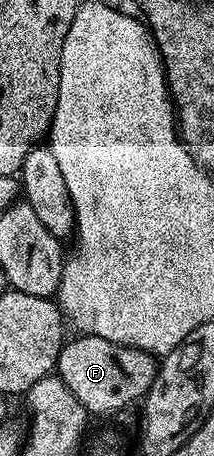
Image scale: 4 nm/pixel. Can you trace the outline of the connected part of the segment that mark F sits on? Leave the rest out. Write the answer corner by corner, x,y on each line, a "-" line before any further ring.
74,335
71,341
69,338
63,344
56,366
57,377
72,391
72,395
76,395
76,399
80,399
90,415
114,413
134,400
145,398
154,382
155,372
156,361
151,354
89,335

